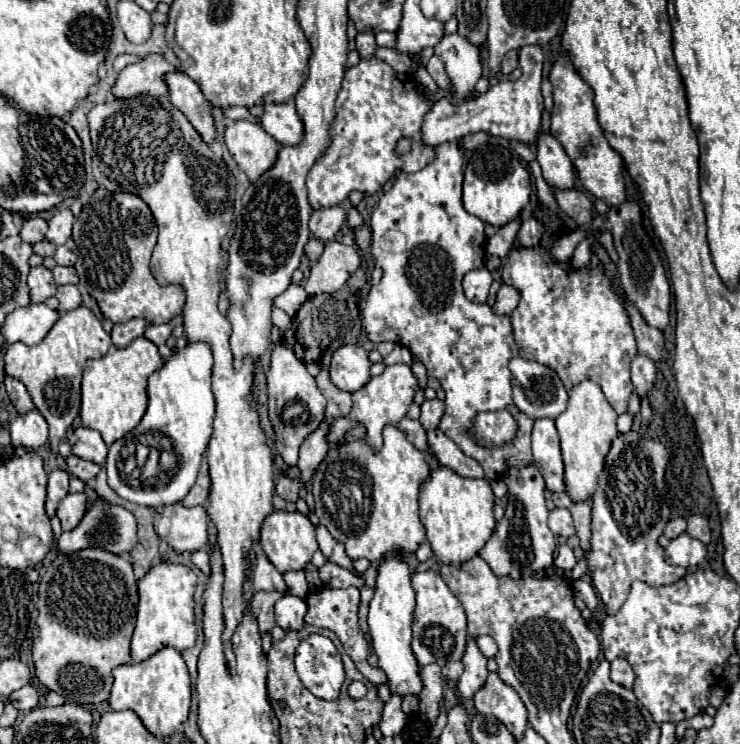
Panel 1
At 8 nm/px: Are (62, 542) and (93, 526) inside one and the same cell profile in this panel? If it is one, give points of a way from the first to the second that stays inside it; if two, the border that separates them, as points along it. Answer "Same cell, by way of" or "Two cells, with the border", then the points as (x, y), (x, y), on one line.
Same cell, by way of (69, 545), (79, 532)

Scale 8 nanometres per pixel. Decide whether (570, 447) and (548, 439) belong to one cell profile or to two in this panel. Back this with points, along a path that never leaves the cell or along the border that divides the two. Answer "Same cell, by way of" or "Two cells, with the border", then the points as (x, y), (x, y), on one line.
Two cells, with the border (554, 420), (560, 437), (560, 450), (562, 460), (564, 463), (565, 485), (567, 488), (566, 493)

